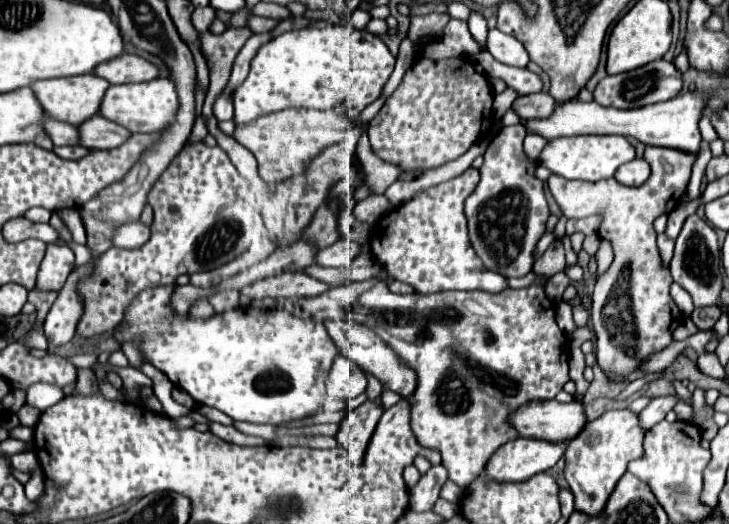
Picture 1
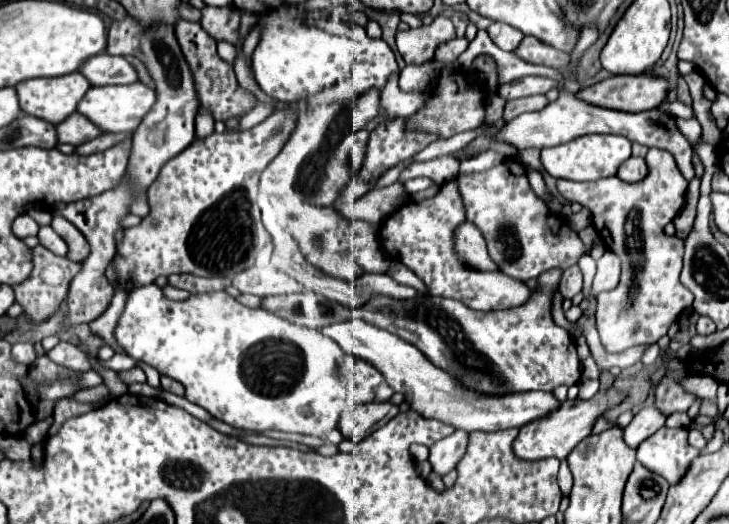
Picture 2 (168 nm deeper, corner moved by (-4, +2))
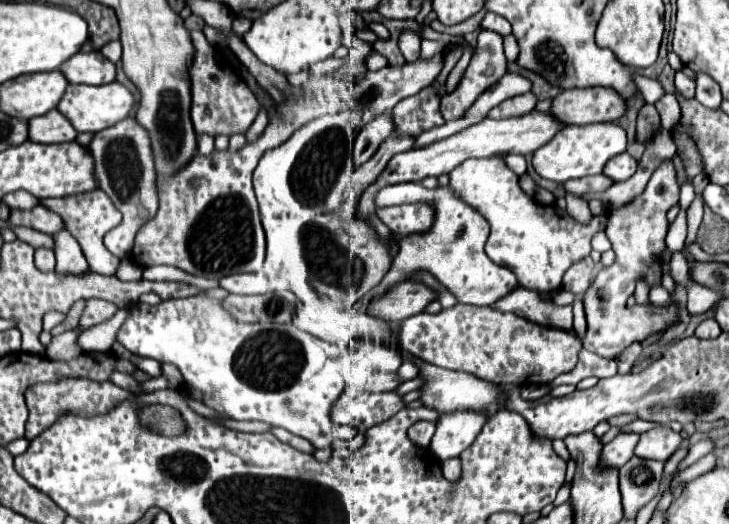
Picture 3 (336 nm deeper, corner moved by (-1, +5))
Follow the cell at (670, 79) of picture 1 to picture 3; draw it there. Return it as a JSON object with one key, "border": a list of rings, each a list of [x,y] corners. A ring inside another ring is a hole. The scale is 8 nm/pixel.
{"border":[[[574,88],[560,92],[552,100],[550,112],[564,126],[614,122],[626,112],[626,102],[608,88]]]}

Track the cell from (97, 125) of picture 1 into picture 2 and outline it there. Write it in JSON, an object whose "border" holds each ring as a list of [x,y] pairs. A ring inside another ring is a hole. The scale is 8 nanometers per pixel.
{"border":[[[79,113],[71,115],[71,119],[65,119],[55,127],[59,127],[59,143],[71,143],[71,145],[83,145],[105,133],[91,119]]]}

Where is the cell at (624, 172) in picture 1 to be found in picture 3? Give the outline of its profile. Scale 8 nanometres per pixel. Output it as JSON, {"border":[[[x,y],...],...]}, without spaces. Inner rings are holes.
{"border":[[[622,152],[620,156],[614,156],[612,160],[608,160],[602,174],[608,176],[612,182],[624,182],[636,172],[636,168],[638,168],[638,162],[628,152]]]}

